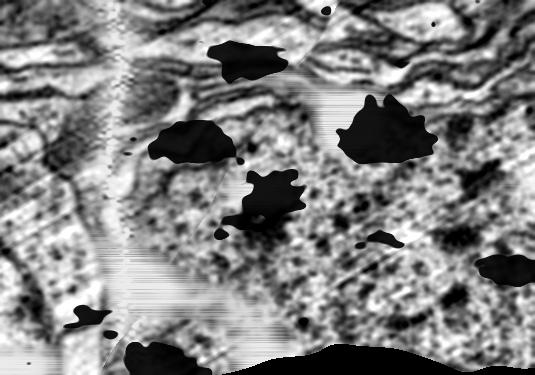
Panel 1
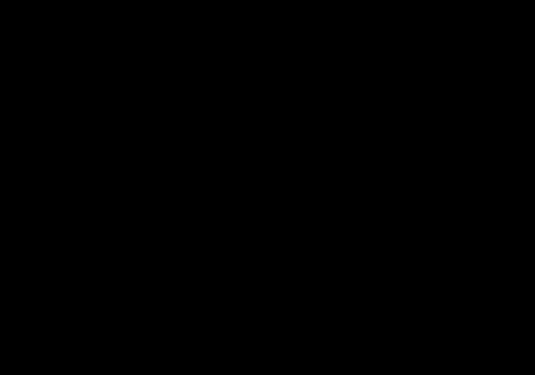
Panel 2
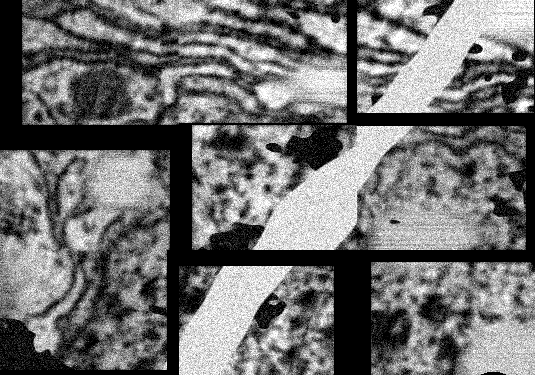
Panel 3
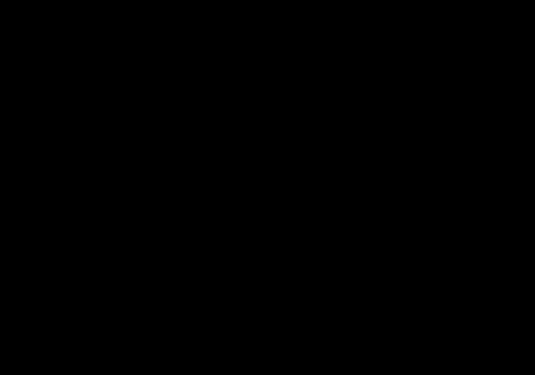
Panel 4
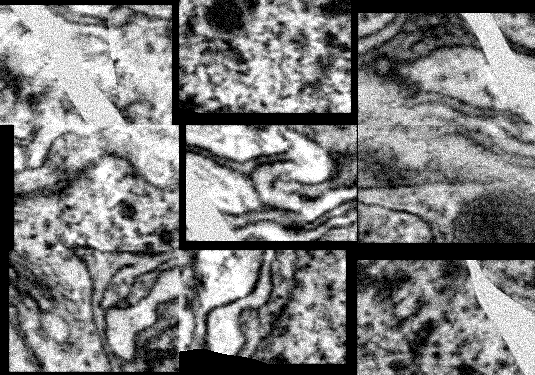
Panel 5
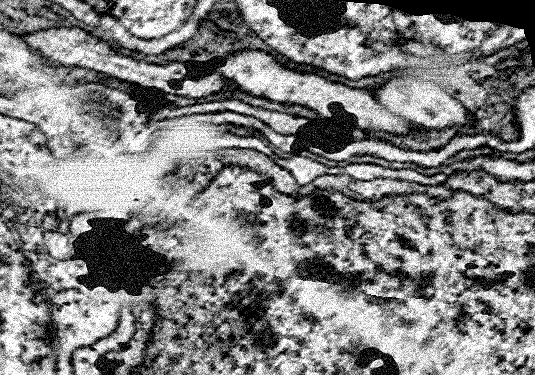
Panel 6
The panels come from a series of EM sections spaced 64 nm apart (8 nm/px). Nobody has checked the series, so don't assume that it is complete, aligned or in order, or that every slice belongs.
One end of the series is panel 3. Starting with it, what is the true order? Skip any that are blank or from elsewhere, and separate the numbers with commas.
3, 6, 5, 1

